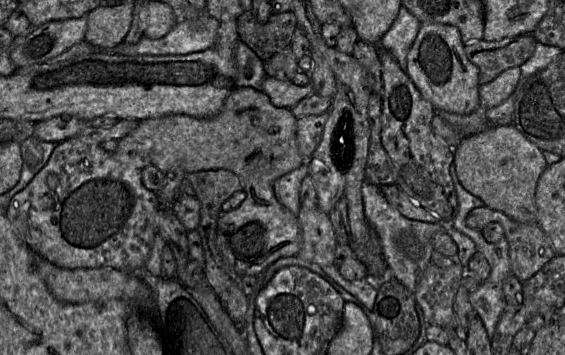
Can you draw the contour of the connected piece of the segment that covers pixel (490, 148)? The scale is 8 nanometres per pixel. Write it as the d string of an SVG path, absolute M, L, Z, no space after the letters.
M489 126L484 131L466 137L454 149L454 165L461 185L478 197L484 206L506 214L521 223L537 222L535 192L538 180L547 167L543 151L530 142L514 126Z

